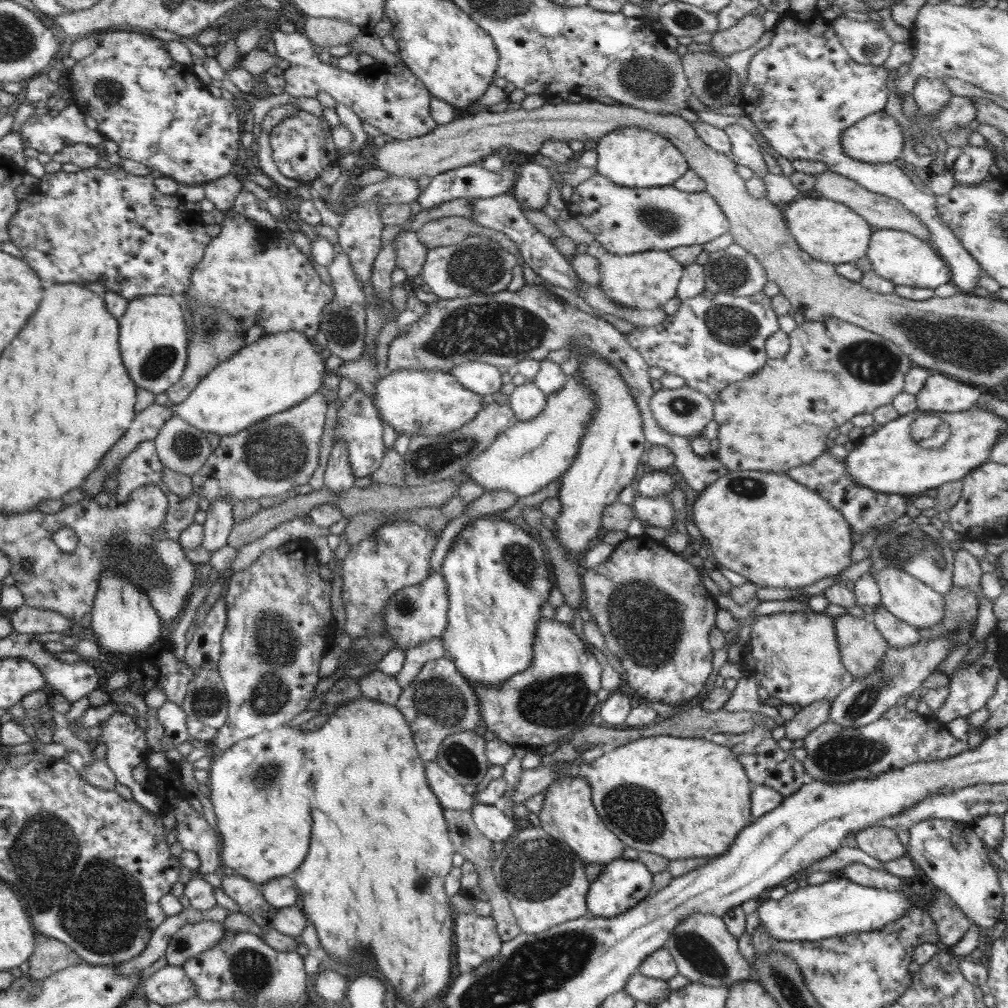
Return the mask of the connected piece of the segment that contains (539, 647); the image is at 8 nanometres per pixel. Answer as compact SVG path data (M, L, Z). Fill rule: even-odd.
M546 617L536 625L536 637L532 641L532 661L530 667L512 675L501 685L472 683L472 688L480 702L484 729L496 734L500 740L513 746L540 746L564 739L564 736L583 728L599 707L596 692L601 688L602 666L596 656L586 649L586 645L567 624Z

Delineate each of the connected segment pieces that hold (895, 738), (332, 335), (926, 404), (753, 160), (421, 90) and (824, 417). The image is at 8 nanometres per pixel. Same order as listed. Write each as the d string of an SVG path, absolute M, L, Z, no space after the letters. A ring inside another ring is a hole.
M894 705L880 718L857 728L843 728L826 721L803 741L807 756L802 764L811 780L832 783L864 780L916 762L944 760L969 748L967 742L954 738L944 723L910 711L904 705Z
M340 252L340 254L336 254L333 260L327 268L330 280L332 280L332 288L334 288L336 295L322 309L320 326L318 327L326 336L325 349L332 356L338 356L343 362L352 362L352 360L358 360L364 354L366 294L362 290L362 284L356 280L356 274L352 272L348 256Z
M932 372L915 397L918 410L938 414L968 410L981 402L984 394L972 384L961 382L940 372Z
M738 124L725 126L724 129L731 140L732 154L730 157L735 164L750 168L758 178L764 177L768 173L768 168L762 156L763 149L760 148L754 136Z
M274 30L270 34L277 56L290 63L283 72L286 82L283 87L284 92L294 98L317 98L320 92L326 92L336 103L350 108L362 123L374 125L380 132L398 140L421 137L436 128L429 108L432 96L405 63L388 66L375 62L352 73L322 61L302 33Z
M827 317L825 320L805 320L803 324L797 325L789 334L789 350L780 359L768 359L766 364L751 377L741 381L731 382L724 390L720 391L717 398L713 400L714 420L718 423L718 440L720 448L714 452L714 457L722 462L730 472L736 470L760 470L775 474L785 474L788 470L802 464L813 462L820 457L827 449L823 439L831 431L849 422L853 416L874 412L879 406L890 404L894 397L904 390L904 376L914 366L908 355L894 342L886 340L874 332L864 330L860 326L842 322L838 318Z

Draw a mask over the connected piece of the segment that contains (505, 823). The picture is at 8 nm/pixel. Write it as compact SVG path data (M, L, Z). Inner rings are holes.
M474 804L471 808L474 824L478 830L492 842L504 842L510 838L518 826L508 819L499 804Z

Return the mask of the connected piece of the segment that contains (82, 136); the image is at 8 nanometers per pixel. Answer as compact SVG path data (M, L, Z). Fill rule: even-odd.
M70 104L54 118L48 113L32 115L20 130L24 146L51 156L74 143L96 147L105 140L101 132L86 126L85 115Z

